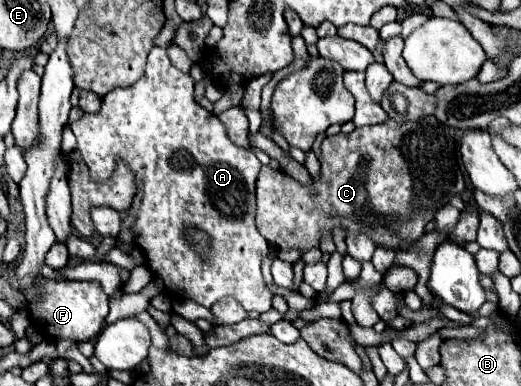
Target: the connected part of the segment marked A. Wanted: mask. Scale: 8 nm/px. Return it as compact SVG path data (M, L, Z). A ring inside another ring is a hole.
M171 41L163 48L155 46L149 52L145 74L131 88L117 88L105 94L97 114L83 114L83 118L73 122L69 128L77 138L77 148L93 178L107 180L115 170L115 158L123 158L135 176L145 180L133 236L135 244L147 256L155 278L163 280L167 294L193 300L205 308L211 308L225 296L233 296L247 312L263 314L273 308L273 292L269 292L265 286L261 272L261 264L269 254L269 246L255 226L255 182L261 162L253 148L231 144L231 152L225 152L225 148L229 148L225 146L225 140L229 144L227 128L217 116L193 100L193 78L189 73L177 70L167 56L167 48L173 44ZM189 228L201 230L209 236L209 246L205 248L207 254L197 252L187 234Z

